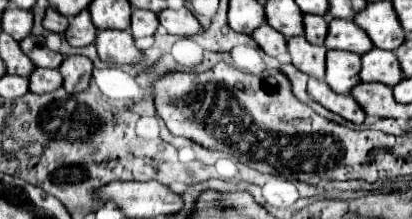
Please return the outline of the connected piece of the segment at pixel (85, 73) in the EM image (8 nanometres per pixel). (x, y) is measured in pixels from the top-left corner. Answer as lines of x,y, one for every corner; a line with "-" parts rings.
69,55
59,65
59,73
63,75
63,87
67,93
77,93
87,87
87,81
91,77
93,63
83,55

